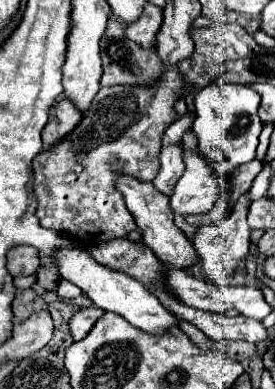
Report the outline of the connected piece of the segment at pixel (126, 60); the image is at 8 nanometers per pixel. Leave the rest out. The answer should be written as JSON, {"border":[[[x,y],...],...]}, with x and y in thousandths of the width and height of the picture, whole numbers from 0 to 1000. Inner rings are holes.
{"border":[[[396,46],[389,57],[389,77],[367,98],[367,154],[375,154],[375,201],[367,201],[367,221],[418,221],[418,216],[556,216],[571,206],[571,195],[585,195],[593,170],[585,170],[585,149],[571,144],[564,123],[513,123],[505,113],[484,113],[455,82],[447,82],[447,62],[433,62],[425,51]]]}

